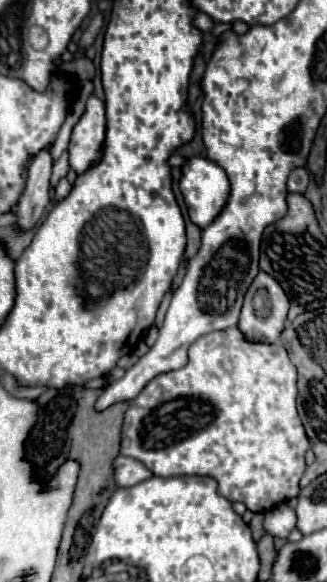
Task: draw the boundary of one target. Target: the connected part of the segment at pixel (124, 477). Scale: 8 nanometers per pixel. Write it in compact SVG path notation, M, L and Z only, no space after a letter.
M118 455L112 463L114 467L114 481L116 481L116 487L132 487L148 477L152 477L152 473L136 459L132 457L124 457L124 455Z

